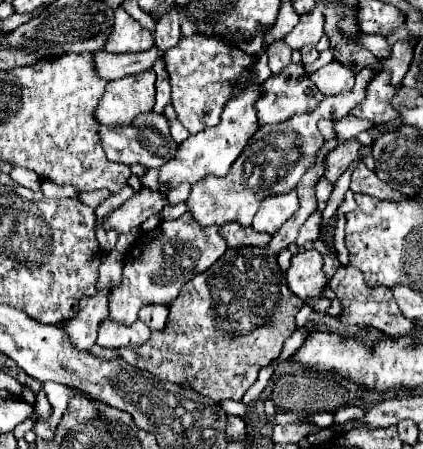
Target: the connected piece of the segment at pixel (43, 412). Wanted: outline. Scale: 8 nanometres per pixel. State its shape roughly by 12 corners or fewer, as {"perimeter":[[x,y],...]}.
{"perimeter":[[43,392],[37,394],[35,412],[39,420],[51,418],[51,404]]}

